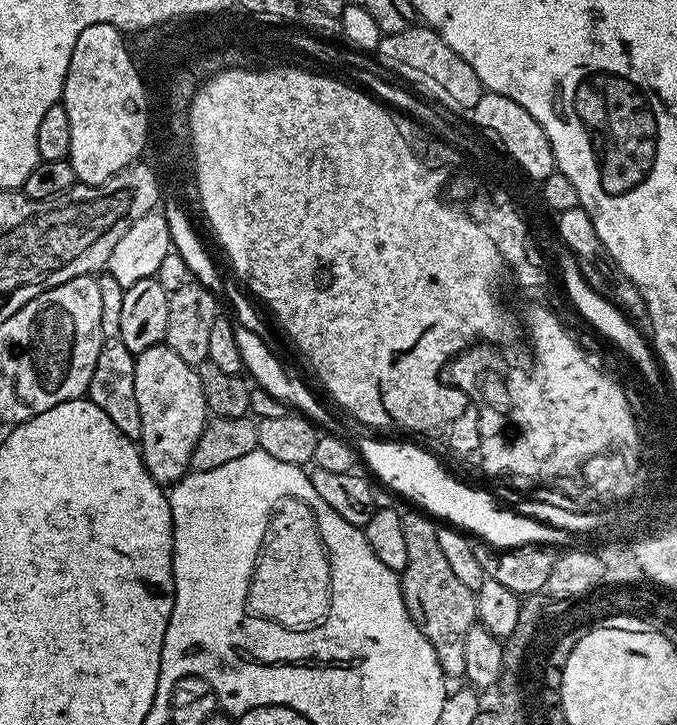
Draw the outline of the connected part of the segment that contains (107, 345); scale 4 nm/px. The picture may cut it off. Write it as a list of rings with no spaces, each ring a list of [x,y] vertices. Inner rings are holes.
[[[107,274],[101,275],[99,281],[102,290],[102,338],[104,341],[86,396],[94,402],[94,406],[98,406],[98,410],[103,410],[110,417],[110,422],[114,422],[114,426],[118,426],[122,434],[139,441],[142,418],[138,414],[138,398],[134,398],[136,356],[130,350],[126,350],[126,342],[122,342],[120,337],[122,298],[125,288],[118,286],[118,282],[114,282],[114,278]]]

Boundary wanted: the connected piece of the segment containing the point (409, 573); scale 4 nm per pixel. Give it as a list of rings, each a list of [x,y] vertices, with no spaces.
[[[405,511],[402,515],[402,534],[406,537],[406,566],[399,573],[400,589],[406,610],[418,626],[418,630],[434,646],[438,666],[445,677],[463,677],[466,670],[466,630],[470,630],[476,619],[476,593],[454,575],[446,563],[438,542],[438,524],[423,511]]]

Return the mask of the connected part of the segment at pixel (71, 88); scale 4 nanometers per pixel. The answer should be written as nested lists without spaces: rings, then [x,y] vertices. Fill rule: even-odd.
[[[95,24],[86,26],[74,42],[62,103],[70,118],[68,159],[82,184],[97,185],[114,178],[123,168],[137,163],[148,144],[148,94],[124,40],[125,33],[116,25]]]

